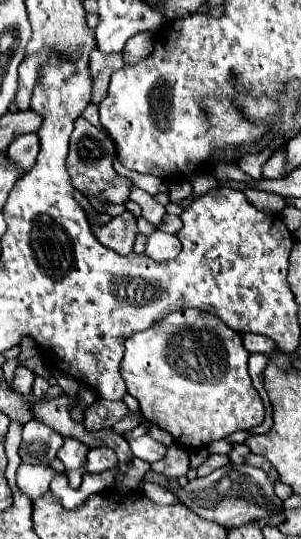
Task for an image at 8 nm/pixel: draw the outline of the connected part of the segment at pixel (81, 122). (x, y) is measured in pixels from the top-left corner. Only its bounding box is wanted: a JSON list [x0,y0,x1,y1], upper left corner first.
[66,117,132,203]

